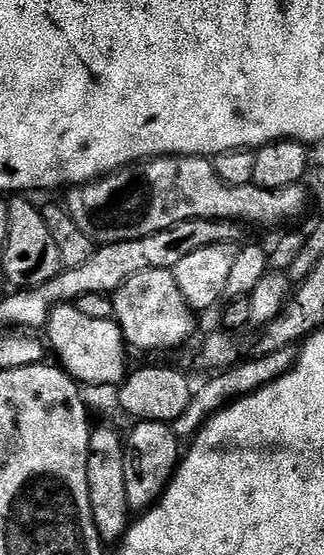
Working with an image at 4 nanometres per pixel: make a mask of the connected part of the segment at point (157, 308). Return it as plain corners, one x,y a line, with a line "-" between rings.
149,269
132,275
113,294
113,320
118,322
126,337
127,346
138,349
174,349
194,333
195,310
180,295
173,272
169,269

